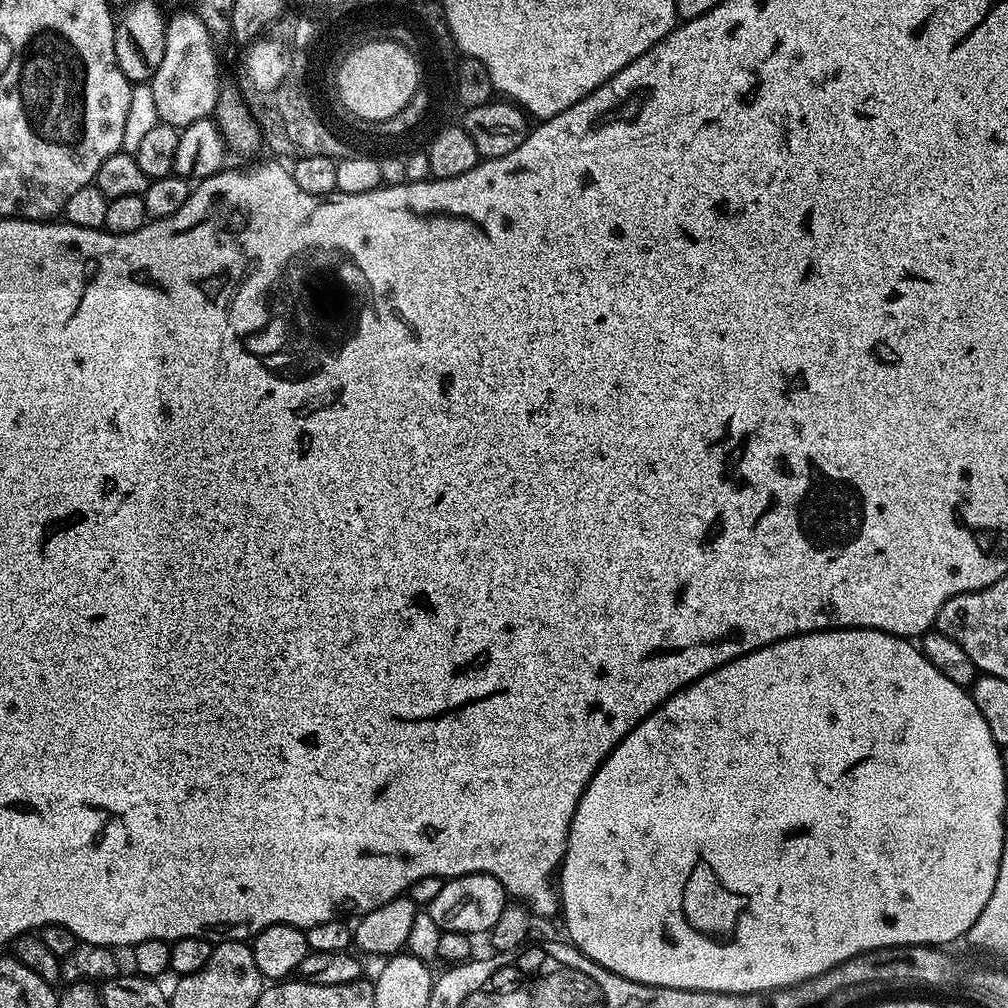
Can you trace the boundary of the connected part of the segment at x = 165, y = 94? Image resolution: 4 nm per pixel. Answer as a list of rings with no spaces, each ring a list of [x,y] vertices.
[[[186,10],[167,21],[164,37],[166,50],[162,54],[162,66],[158,66],[150,81],[154,106],[159,123],[182,130],[188,124],[209,119],[216,111],[216,99],[222,88],[216,78],[214,38],[195,13]]]

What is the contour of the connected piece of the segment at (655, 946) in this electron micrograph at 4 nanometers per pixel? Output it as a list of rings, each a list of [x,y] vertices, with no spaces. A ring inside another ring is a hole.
[[[830,628],[830,629],[828,629],[828,631],[827,631],[827,632],[801,632],[801,633],[800,633],[800,635],[798,635],[798,636],[787,636],[787,638],[786,638],[786,639],[785,639],[785,640],[779,640],[779,641],[778,641],[778,642],[774,642],[774,643],[773,643],[773,644],[767,644],[767,645],[766,645],[766,646],[762,646],[762,647],[761,647],[761,648],[759,648],[759,649],[758,649],[758,650],[754,650],[754,651],[753,651],[753,652],[747,652],[747,653],[746,653],[746,654],[742,654],[742,655],[741,655],[741,656],[739,656],[739,657],[738,657],[738,658],[734,658],[734,659],[733,659],[733,660],[731,660],[731,661],[730,661],[730,662],[726,662],[726,663],[725,663],[725,664],[723,664],[723,665],[722,665],[722,666],[718,666],[718,667],[717,667],[717,668],[716,668],[716,669],[714,669],[714,670],[713,670],[713,671],[712,671],[712,672],[707,672],[707,673],[706,673],[706,674],[705,674],[705,676],[703,676],[703,677],[702,677],[702,678],[698,678],[698,679],[697,679],[697,680],[695,680],[695,681],[694,681],[694,683],[693,683],[693,684],[687,684],[687,685],[686,685],[686,687],[685,687],[685,688],[683,688],[683,689],[682,689],[682,690],[681,690],[681,692],[676,692],[676,693],[674,693],[674,694],[673,694],[673,695],[672,695],[672,696],[671,696],[671,697],[670,697],[670,698],[669,698],[669,700],[667,700],[667,702],[665,702],[665,703],[664,703],[664,704],[661,704],[661,705],[660,705],[660,707],[659,707],[659,708],[655,708],[655,709],[654,709],[654,711],[652,711],[652,712],[651,712],[651,713],[650,713],[650,714],[649,714],[649,716],[647,716],[647,718],[645,718],[645,719],[644,719],[644,721],[642,721],[642,722],[641,722],[641,724],[640,724],[640,725],[639,725],[639,726],[637,726],[637,727],[636,727],[636,728],[635,728],[635,729],[634,729],[634,730],[630,730],[630,731],[629,731],[629,732],[628,732],[628,733],[627,733],[627,734],[625,734],[625,736],[624,736],[624,737],[623,737],[623,738],[622,738],[622,742],[621,742],[621,743],[620,743],[620,744],[619,744],[619,746],[617,746],[617,748],[615,748],[615,749],[614,749],[614,751],[613,751],[613,752],[612,752],[612,753],[611,753],[611,754],[610,754],[610,755],[609,755],[609,756],[607,756],[607,757],[606,757],[606,758],[605,758],[605,759],[604,759],[604,761],[603,761],[603,762],[602,762],[602,766],[601,766],[601,767],[600,767],[600,768],[599,768],[599,770],[598,770],[598,771],[596,771],[596,773],[595,773],[595,774],[594,774],[594,778],[593,778],[593,779],[592,779],[592,781],[590,781],[590,783],[588,783],[588,789],[587,789],[587,790],[586,790],[586,791],[584,791],[584,793],[583,793],[583,794],[582,794],[582,798],[581,798],[581,799],[580,799],[580,801],[579,801],[579,802],[578,802],[578,806],[577,806],[577,807],[576,807],[576,809],[575,809],[575,810],[574,810],[574,818],[573,818],[573,819],[572,819],[572,821],[571,821],[571,822],[570,822],[570,826],[569,826],[569,827],[568,827],[568,845],[567,845],[567,846],[566,846],[566,847],[564,847],[564,859],[563,859],[563,861],[562,861],[562,863],[561,863],[561,865],[560,865],[560,867],[559,867],[559,869],[558,869],[558,877],[559,877],[559,876],[560,876],[560,888],[559,888],[559,884],[558,884],[558,904],[559,904],[559,907],[560,907],[560,908],[561,908],[561,909],[562,909],[562,916],[563,916],[563,912],[564,912],[564,926],[563,926],[563,922],[562,922],[562,928],[563,928],[563,931],[564,931],[564,928],[565,928],[565,930],[566,930],[566,931],[568,931],[568,936],[569,936],[569,937],[568,937],[568,936],[567,936],[567,939],[568,939],[568,940],[569,940],[569,941],[571,941],[571,943],[572,943],[572,944],[573,944],[573,945],[575,945],[575,947],[577,947],[577,948],[579,948],[579,949],[580,949],[580,951],[581,951],[581,952],[583,952],[583,953],[584,953],[584,955],[586,955],[586,956],[589,956],[589,957],[590,957],[590,958],[591,958],[591,959],[592,959],[592,960],[593,960],[593,961],[594,961],[594,963],[595,963],[595,964],[601,964],[601,966],[603,966],[603,967],[604,967],[604,968],[605,968],[605,969],[606,969],[606,970],[610,970],[610,971],[611,971],[611,972],[613,972],[613,973],[614,973],[614,974],[618,974],[618,975],[619,975],[619,976],[621,976],[621,977],[622,977],[622,978],[630,978],[630,979],[631,979],[631,980],[633,980],[633,981],[634,981],[634,982],[642,982],[642,983],[643,983],[643,984],[649,984],[649,985],[650,985],[650,986],[670,986],[670,987],[671,987],[671,988],[685,988],[685,989],[686,989],[686,990],[710,990],[710,991],[711,991],[711,992],[770,992],[770,991],[771,991],[771,990],[773,990],[773,989],[775,989],[775,988],[786,988],[786,987],[792,987],[792,986],[794,986],[794,985],[795,985],[795,984],[798,984],[798,983],[802,983],[802,982],[806,982],[806,980],[807,980],[807,979],[810,979],[810,978],[814,978],[814,976],[815,976],[815,975],[818,975],[818,974],[822,974],[822,973],[823,973],[823,972],[824,972],[824,971],[828,971],[828,970],[830,970],[830,968],[831,968],[831,967],[834,967],[834,966],[838,966],[838,964],[839,964],[839,963],[844,963],[844,962],[846,962],[846,960],[847,960],[847,959],[850,959],[850,958],[854,958],[854,957],[855,957],[855,956],[856,956],[856,955],[862,955],[862,954],[863,954],[863,953],[864,953],[864,952],[866,952],[866,951],[870,951],[870,950],[874,950],[874,949],[875,949],[875,948],[878,948],[878,947],[898,947],[898,946],[900,946],[900,945],[905,945],[905,944],[926,944],[926,945],[933,945],[933,946],[941,946],[941,945],[940,945],[940,944],[948,944],[948,943],[950,943],[950,942],[951,942],[951,940],[956,940],[956,939],[958,939],[958,938],[959,938],[959,936],[960,936],[960,939],[961,939],[961,938],[964,938],[964,937],[967,937],[967,935],[968,935],[968,931],[969,931],[969,930],[970,930],[970,926],[974,926],[974,922],[978,922],[978,914],[982,914],[982,910],[986,910],[986,902],[990,902],[990,893],[991,893],[991,892],[993,892],[993,890],[994,890],[994,882],[998,882],[998,866],[999,866],[999,865],[1000,865],[1000,863],[1001,863],[1001,862],[1002,862],[1002,850],[1003,850],[1003,849],[1004,849],[1004,848],[1005,848],[1005,846],[1006,846],[1006,840],[1004,840],[1004,760],[1003,760],[1003,758],[1002,758],[1002,757],[1000,757],[1000,752],[1002,752],[1002,748],[1001,748],[1001,745],[999,745],[999,744],[997,744],[997,743],[996,743],[996,739],[995,739],[995,738],[994,738],[994,734],[990,734],[990,726],[986,726],[986,718],[982,718],[982,710],[978,710],[978,706],[977,706],[977,705],[976,705],[976,704],[975,704],[975,702],[974,702],[974,701],[973,701],[973,700],[972,700],[972,698],[971,698],[971,695],[969,695],[969,693],[968,693],[968,692],[967,692],[967,691],[965,691],[965,689],[962,689],[962,688],[959,688],[959,687],[958,687],[958,685],[957,685],[957,684],[955,684],[955,683],[954,683],[954,682],[950,682],[950,678],[946,678],[946,674],[942,674],[942,673],[941,673],[941,672],[939,672],[939,671],[938,671],[938,670],[934,670],[934,666],[930,666],[930,662],[929,662],[929,661],[928,661],[928,660],[927,660],[927,659],[926,659],[926,657],[924,657],[924,655],[922,655],[922,653],[920,653],[920,650],[919,650],[919,647],[917,647],[917,645],[916,645],[916,644],[915,644],[915,643],[913,643],[913,641],[912,641],[912,640],[911,640],[911,639],[908,639],[908,638],[905,638],[905,637],[902,637],[902,636],[891,636],[891,634],[889,634],[889,633],[888,633],[888,632],[879,632],[879,631],[878,631],[878,630],[874,630],[874,629],[873,629],[873,628]]]

